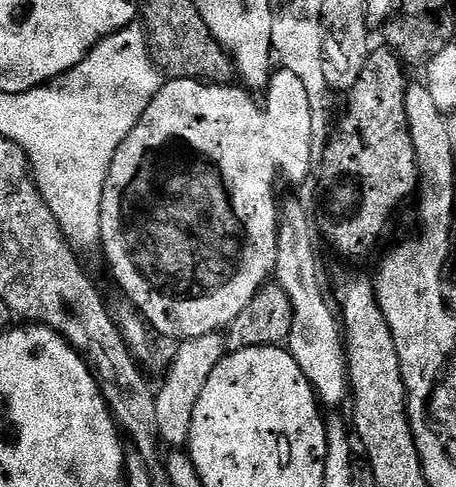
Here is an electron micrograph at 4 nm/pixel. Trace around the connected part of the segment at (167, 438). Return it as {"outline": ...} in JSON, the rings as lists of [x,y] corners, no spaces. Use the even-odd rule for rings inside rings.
{"outline":[[[204,335],[194,339],[183,339],[176,344],[177,352],[169,363],[169,372],[165,375],[165,384],[156,388],[155,413],[159,420],[159,439],[166,448],[181,449],[188,444],[191,433],[191,417],[195,417],[195,405],[199,405],[199,393],[207,385],[215,365],[227,353],[226,336]]]}

